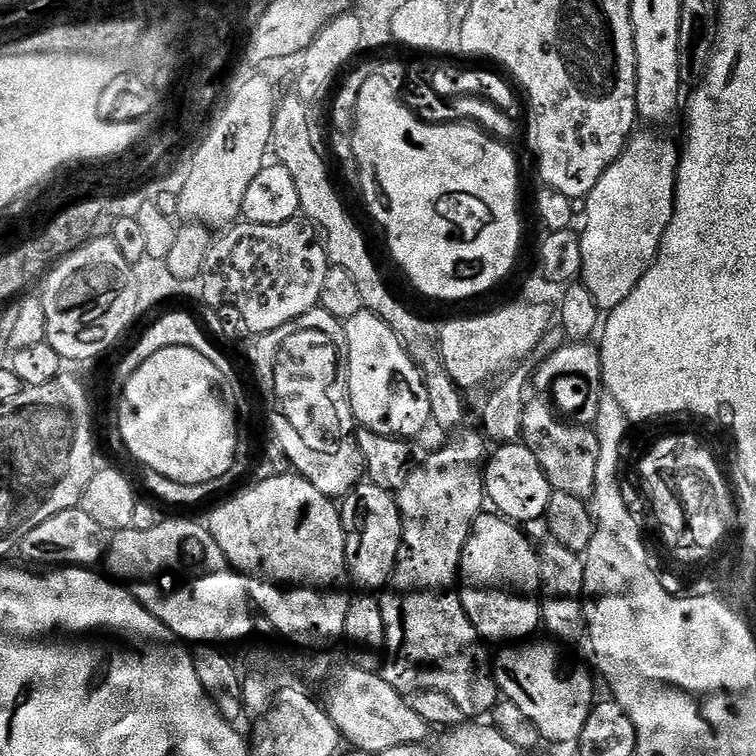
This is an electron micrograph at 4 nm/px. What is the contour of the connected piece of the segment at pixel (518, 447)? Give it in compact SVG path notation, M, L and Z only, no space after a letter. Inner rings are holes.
M522 442L501 443L497 452L487 457L484 470L486 500L505 520L525 526L531 520L543 521L548 514L552 487L534 454Z

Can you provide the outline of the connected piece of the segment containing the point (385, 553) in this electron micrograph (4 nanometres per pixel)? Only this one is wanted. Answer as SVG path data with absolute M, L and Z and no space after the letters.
M361 482L343 497L340 521L344 524L347 579L353 580L360 587L357 589L368 594L387 589L392 583L402 542L402 518L400 507L396 505L396 496L382 490L382 486Z

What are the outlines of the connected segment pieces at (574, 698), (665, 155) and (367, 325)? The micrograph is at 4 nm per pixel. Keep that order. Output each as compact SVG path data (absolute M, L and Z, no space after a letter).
M528 644L525 648L512 646L509 652L504 652L494 660L494 675L496 677L496 687L499 695L505 700L514 702L538 726L541 741L552 744L572 744L575 745L582 734L582 726L586 726L586 718L592 713L594 699L592 700L592 676L588 673L588 668L584 664L579 664L576 660L571 660L568 656L563 656L557 645L552 644Z
M656 130L637 131L628 141L624 153L598 178L598 186L590 190L583 201L584 230L579 233L581 242L581 270L579 279L588 287L594 302L602 310L617 308L642 282L646 270L656 261L662 238L670 226L676 201L676 175L680 165L681 149L668 136L659 136Z
M367 310L354 314L354 318L343 321L343 326L348 343L346 391L348 404L352 407L352 414L356 418L357 425L360 428L369 428L378 434L386 434L387 436L416 438L416 435L424 427L429 427L432 418L430 394L426 394L426 382L422 378L418 366L404 348L404 341L385 320Z

